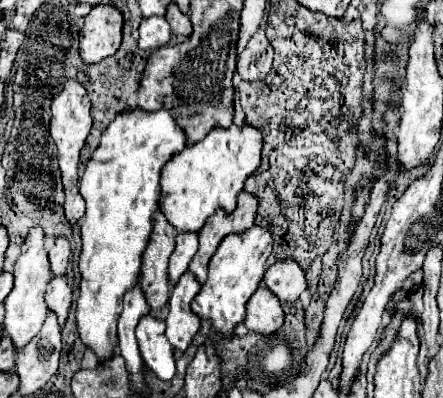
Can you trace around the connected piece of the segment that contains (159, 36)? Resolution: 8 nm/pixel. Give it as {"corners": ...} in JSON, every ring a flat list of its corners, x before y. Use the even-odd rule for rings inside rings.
{"corners":[[150,16,142,20,140,38,138,38,140,50,156,50,160,46,166,46,168,42,170,42,170,26,164,16,162,18]]}

